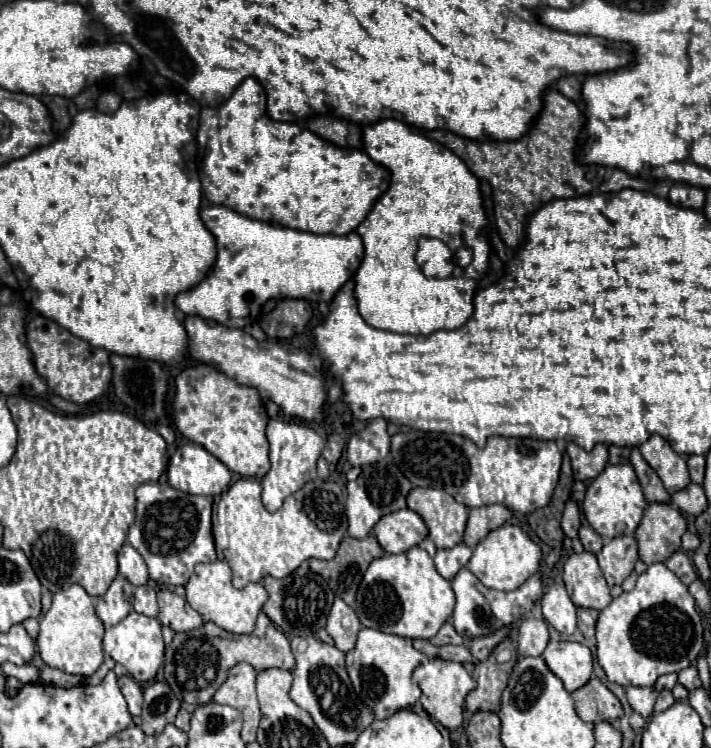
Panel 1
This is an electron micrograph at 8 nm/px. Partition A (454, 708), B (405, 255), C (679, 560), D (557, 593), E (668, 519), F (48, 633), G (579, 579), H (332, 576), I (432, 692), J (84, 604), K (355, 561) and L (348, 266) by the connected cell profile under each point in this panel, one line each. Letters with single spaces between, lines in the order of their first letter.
A I
B
C
D
E
F J
G
H K
L

